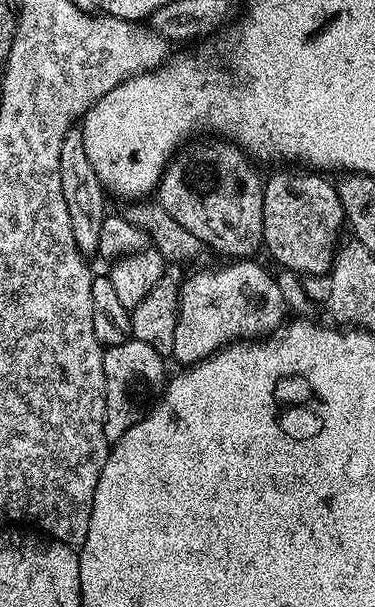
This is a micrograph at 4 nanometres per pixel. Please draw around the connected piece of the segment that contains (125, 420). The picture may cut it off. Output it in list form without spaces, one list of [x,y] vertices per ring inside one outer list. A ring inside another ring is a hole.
[[[134,337],[126,339],[121,345],[106,348],[103,353],[105,365],[105,417],[103,428],[108,444],[115,443],[137,421],[147,414],[149,408],[163,394],[169,378],[169,370],[164,356],[158,355],[153,345],[137,341]]]

